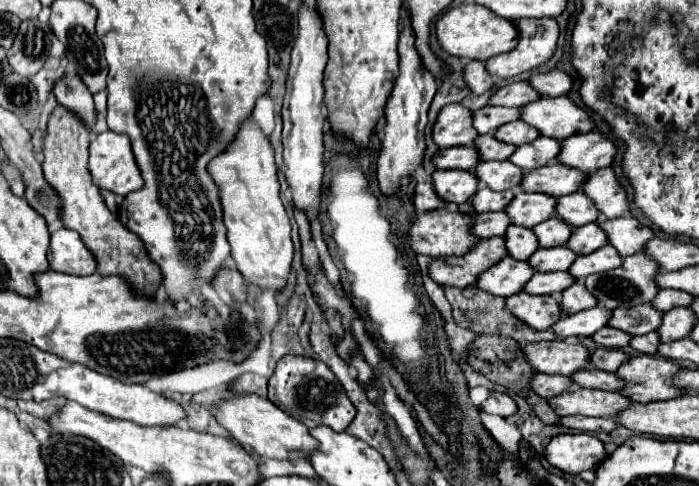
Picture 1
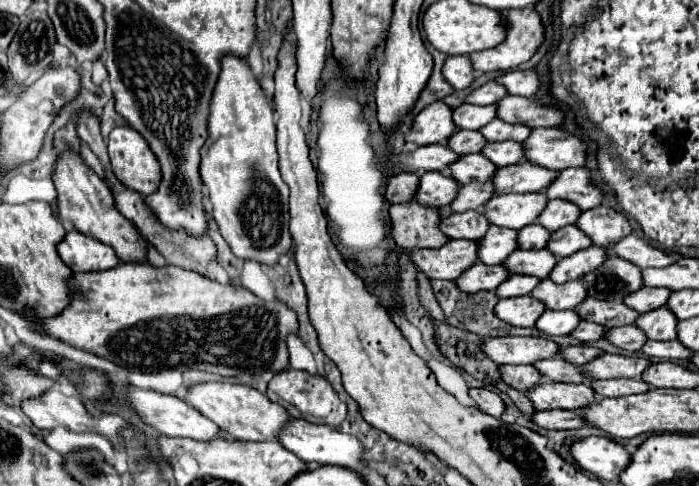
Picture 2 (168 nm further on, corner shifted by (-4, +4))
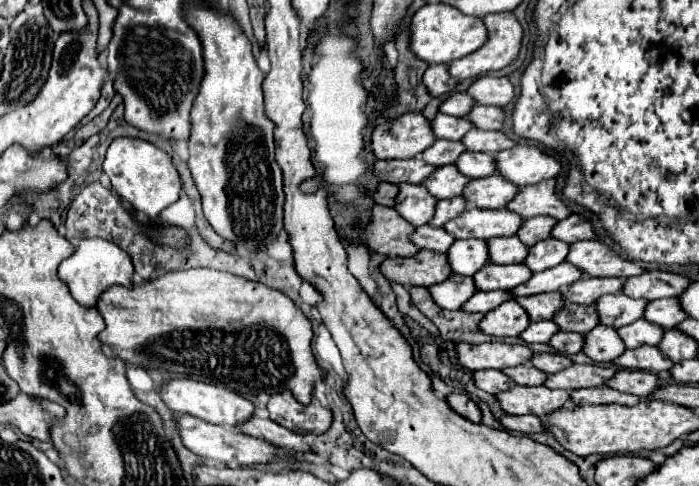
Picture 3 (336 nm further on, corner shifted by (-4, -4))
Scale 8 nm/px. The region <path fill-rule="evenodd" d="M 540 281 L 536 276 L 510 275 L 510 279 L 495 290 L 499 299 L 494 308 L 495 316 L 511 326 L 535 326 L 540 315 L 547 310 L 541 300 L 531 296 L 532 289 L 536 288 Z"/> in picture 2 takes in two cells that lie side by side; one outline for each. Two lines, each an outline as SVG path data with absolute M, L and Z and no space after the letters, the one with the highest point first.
M512 274L510 279L496 288L495 294L498 299L531 295L532 289L536 288L540 281L541 279L536 279L536 276Z
M531 295L499 299L494 308L497 318L517 327L535 326L540 315L546 310L541 300Z

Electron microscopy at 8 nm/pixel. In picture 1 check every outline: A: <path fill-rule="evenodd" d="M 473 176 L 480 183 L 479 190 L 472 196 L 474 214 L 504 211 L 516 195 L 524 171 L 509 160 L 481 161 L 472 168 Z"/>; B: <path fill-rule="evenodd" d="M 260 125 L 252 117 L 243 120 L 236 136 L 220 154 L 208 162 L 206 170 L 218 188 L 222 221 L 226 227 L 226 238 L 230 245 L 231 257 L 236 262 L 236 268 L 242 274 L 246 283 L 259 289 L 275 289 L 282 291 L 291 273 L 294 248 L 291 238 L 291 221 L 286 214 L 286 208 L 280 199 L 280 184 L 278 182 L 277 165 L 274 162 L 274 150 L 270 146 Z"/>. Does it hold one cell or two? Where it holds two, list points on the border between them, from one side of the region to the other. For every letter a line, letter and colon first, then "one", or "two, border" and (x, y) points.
A: two, border (480, 186), (486, 186), (495, 190), (513, 188), (516, 190)
B: one

